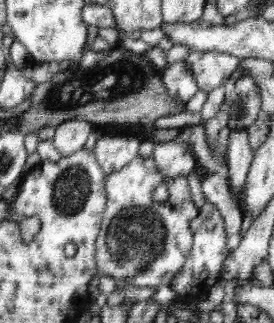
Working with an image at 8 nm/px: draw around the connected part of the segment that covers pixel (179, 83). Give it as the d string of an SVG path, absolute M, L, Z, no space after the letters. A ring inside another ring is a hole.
M176 61L165 69L163 81L169 95L182 103L189 102L199 90L197 79L186 61Z

